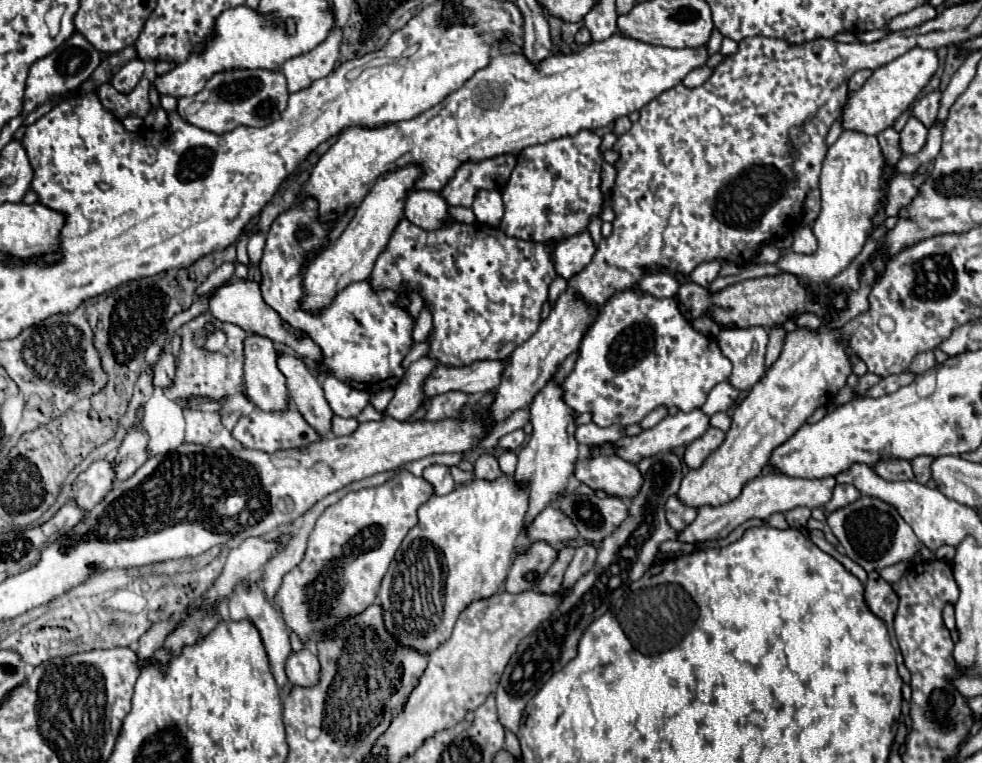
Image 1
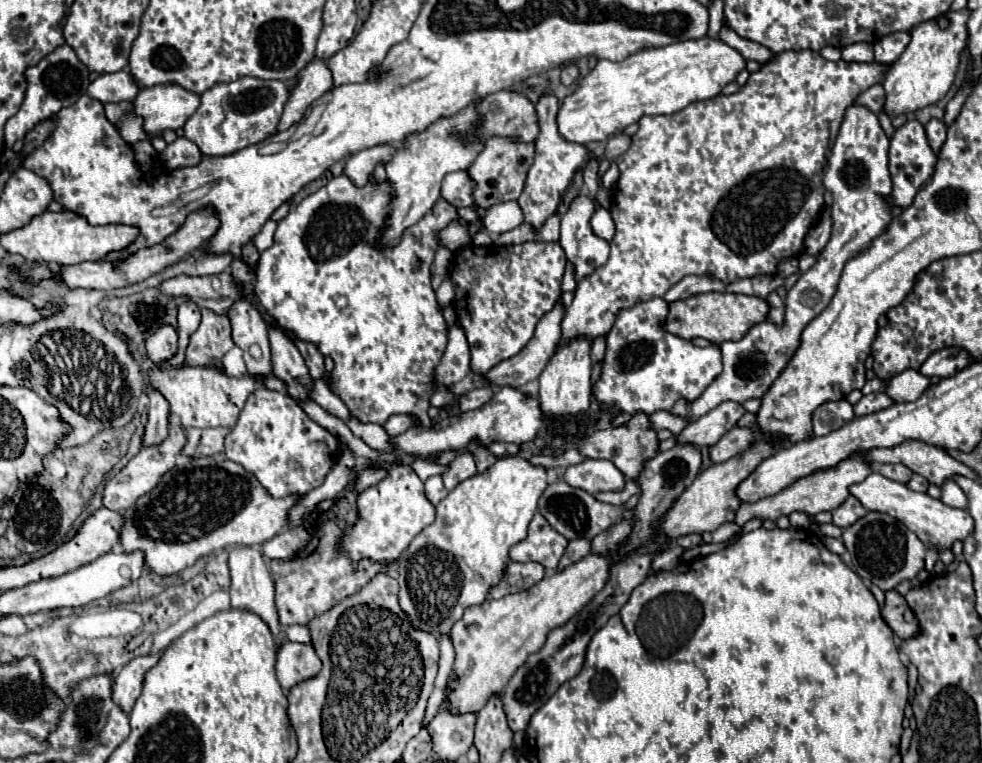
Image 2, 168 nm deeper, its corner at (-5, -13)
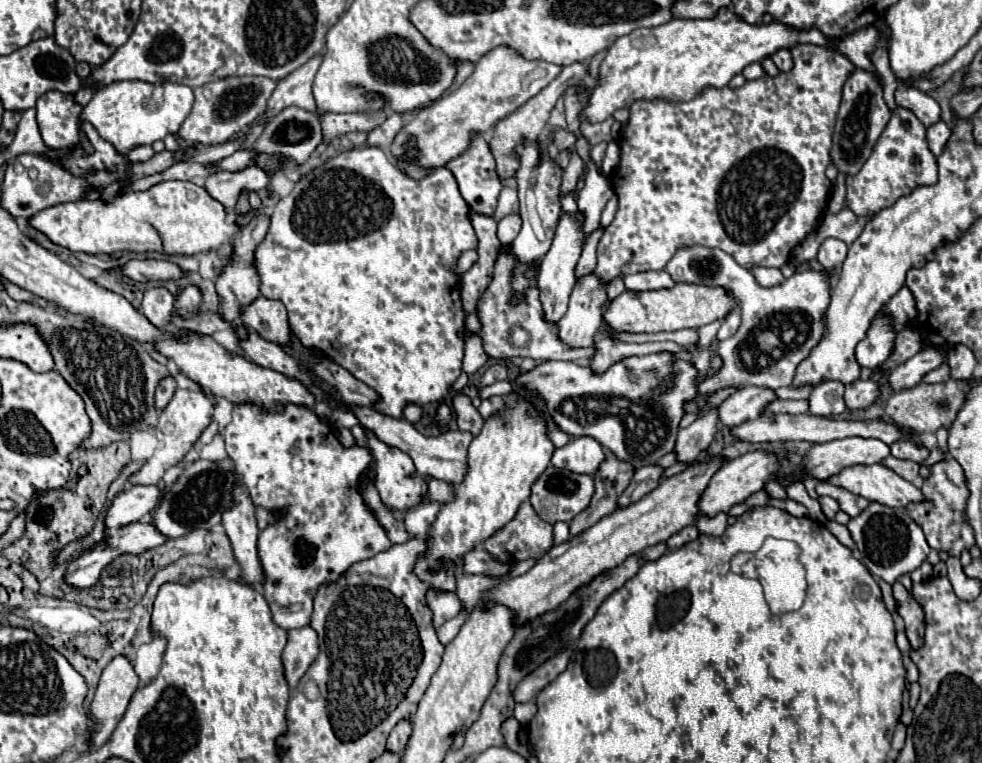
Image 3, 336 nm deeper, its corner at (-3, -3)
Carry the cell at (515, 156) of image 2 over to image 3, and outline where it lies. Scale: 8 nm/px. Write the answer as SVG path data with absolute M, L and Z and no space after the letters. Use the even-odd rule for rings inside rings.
M575 62L575 64L571 64L571 66L565 66L565 68L561 70L561 74L559 74L551 84L547 84L537 96L529 98L521 108L517 108L517 110L511 112L507 118L503 118L503 120L497 122L495 132L493 132L493 138L491 138L491 142L489 142L489 148L491 148L491 152L493 152L493 158L497 160L497 162L495 162L495 168L497 168L499 180L507 180L507 178L513 178L513 176L517 174L517 168L521 166L521 160L517 160L515 148L521 146L521 144L533 144L533 142L539 140L539 136L541 136L541 132L543 132L543 128L545 128L547 120L549 120L549 112L551 112L551 108L555 106L557 98L565 92L567 86L579 82L585 74L587 74L587 62Z

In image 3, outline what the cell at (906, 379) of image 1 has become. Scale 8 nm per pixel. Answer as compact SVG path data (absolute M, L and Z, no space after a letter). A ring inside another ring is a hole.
M855 380L845 386L845 404L849 410L865 410L881 396L877 382L873 380Z

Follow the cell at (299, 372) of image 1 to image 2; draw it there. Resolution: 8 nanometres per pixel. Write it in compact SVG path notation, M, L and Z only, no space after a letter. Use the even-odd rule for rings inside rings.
M269 326L269 342L271 342L273 374L287 384L291 398L307 400L303 398L303 394L299 394L299 386L291 386L291 382L287 382L287 378L307 378L307 382L313 382L297 346L281 328L275 326Z

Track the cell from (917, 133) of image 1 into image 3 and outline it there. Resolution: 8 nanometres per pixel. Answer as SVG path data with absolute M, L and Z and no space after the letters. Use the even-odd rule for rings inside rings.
M895 108L891 120L877 140L871 158L857 176L847 178L847 202L857 216L875 216L879 210L889 208L901 196L907 196L917 186L937 182L937 162L927 146L925 126L907 108Z

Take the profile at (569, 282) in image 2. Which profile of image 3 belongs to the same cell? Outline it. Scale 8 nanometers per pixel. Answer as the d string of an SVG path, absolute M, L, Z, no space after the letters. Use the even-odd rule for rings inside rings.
M589 162L587 164L587 176L585 176L585 184L579 192L579 212L581 212L581 232L585 232L585 240L599 228L599 220L601 220L601 212L605 208L605 204L609 202L609 196L613 196L613 186L611 182L605 180L605 176L601 176L597 172L597 168Z

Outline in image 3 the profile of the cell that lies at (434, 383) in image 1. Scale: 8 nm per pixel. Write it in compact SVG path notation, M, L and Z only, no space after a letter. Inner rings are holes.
M563 216L557 224L557 232L553 238L553 244L549 248L549 252L545 254L545 260L541 260L541 268L539 268L539 276L537 276L537 286L541 290L541 306L545 312L545 320L549 320L551 324L557 324L561 320L561 316L565 316L567 312L567 302L575 284L575 274L573 268L579 260L581 248L583 248L583 234L579 230L579 222L581 216Z

